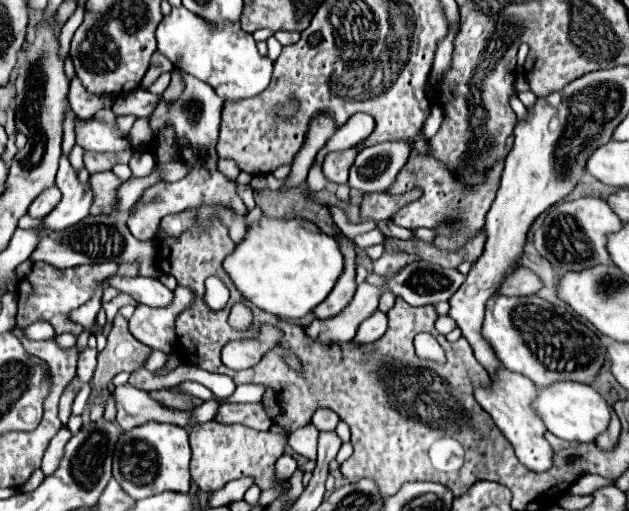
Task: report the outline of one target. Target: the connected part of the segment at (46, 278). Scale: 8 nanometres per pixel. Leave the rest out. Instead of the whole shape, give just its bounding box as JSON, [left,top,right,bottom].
[17,262,117,336]

